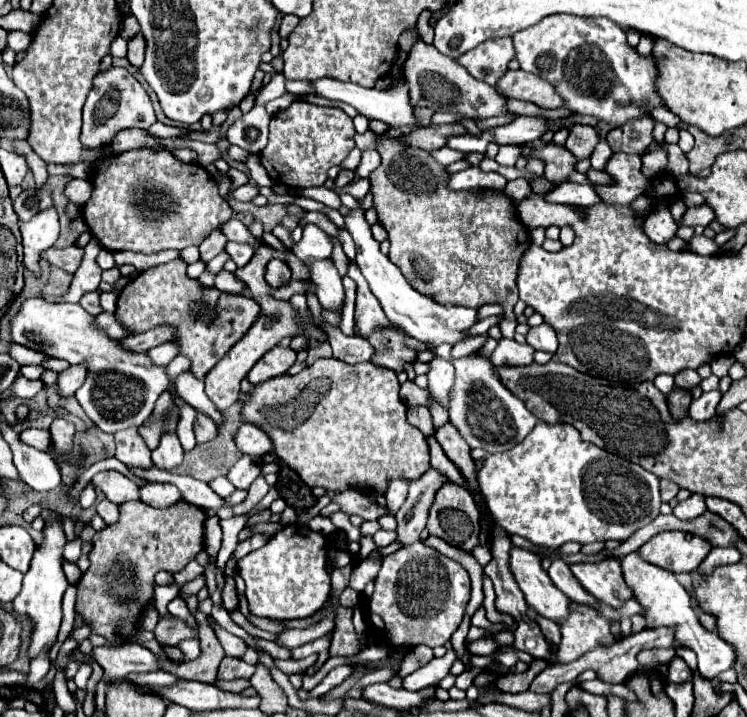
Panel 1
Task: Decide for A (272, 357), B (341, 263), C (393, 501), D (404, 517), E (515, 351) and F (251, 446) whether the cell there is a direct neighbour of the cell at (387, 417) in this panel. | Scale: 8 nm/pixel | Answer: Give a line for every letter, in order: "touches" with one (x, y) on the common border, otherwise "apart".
A: touches (270, 378)
B: apart
C: touches (395, 479)
D: touches (422, 474)
E: apart
F: touches (262, 430)

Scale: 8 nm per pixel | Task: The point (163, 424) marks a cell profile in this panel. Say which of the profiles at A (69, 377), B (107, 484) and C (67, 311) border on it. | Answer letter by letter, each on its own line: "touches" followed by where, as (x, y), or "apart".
A: apart
B: apart
C: touches (154, 406)

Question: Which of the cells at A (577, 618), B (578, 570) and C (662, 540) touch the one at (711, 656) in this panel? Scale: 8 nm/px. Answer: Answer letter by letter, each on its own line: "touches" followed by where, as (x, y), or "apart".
A: touches (640, 604)
B: touches (624, 579)
C: touches (655, 564)

